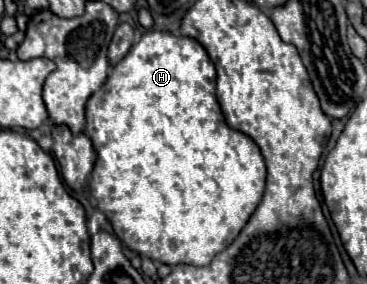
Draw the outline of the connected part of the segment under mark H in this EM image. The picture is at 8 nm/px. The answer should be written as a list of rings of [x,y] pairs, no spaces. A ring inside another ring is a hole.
[[[149,30],[143,34],[143,38],[131,46],[127,56],[113,68],[111,76],[103,84],[99,92],[95,92],[87,102],[87,126],[89,126],[89,138],[95,148],[95,164],[89,178],[89,188],[93,198],[97,200],[97,208],[107,216],[111,222],[117,238],[125,242],[131,250],[149,256],[151,260],[165,262],[165,264],[193,264],[193,266],[207,266],[215,254],[219,254],[223,248],[227,248],[237,234],[243,230],[251,214],[255,212],[257,204],[261,202],[263,190],[265,190],[265,162],[261,156],[259,146],[243,132],[233,130],[227,126],[223,112],[219,108],[219,102],[215,98],[215,66],[211,58],[207,56],[207,50],[189,36],[175,36],[169,32]]]

